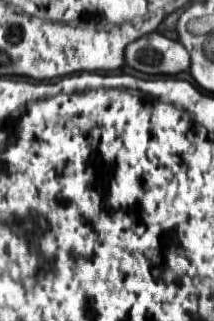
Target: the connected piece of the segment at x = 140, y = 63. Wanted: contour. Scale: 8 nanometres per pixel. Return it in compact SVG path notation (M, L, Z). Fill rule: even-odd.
M161 33L133 41L125 53L125 63L147 75L177 75L189 69L189 51Z

